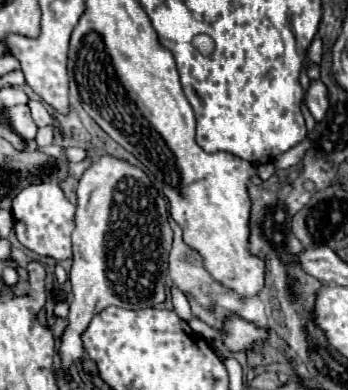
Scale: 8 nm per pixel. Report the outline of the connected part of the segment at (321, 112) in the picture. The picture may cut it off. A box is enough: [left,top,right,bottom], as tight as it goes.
[306,80,328,122]

